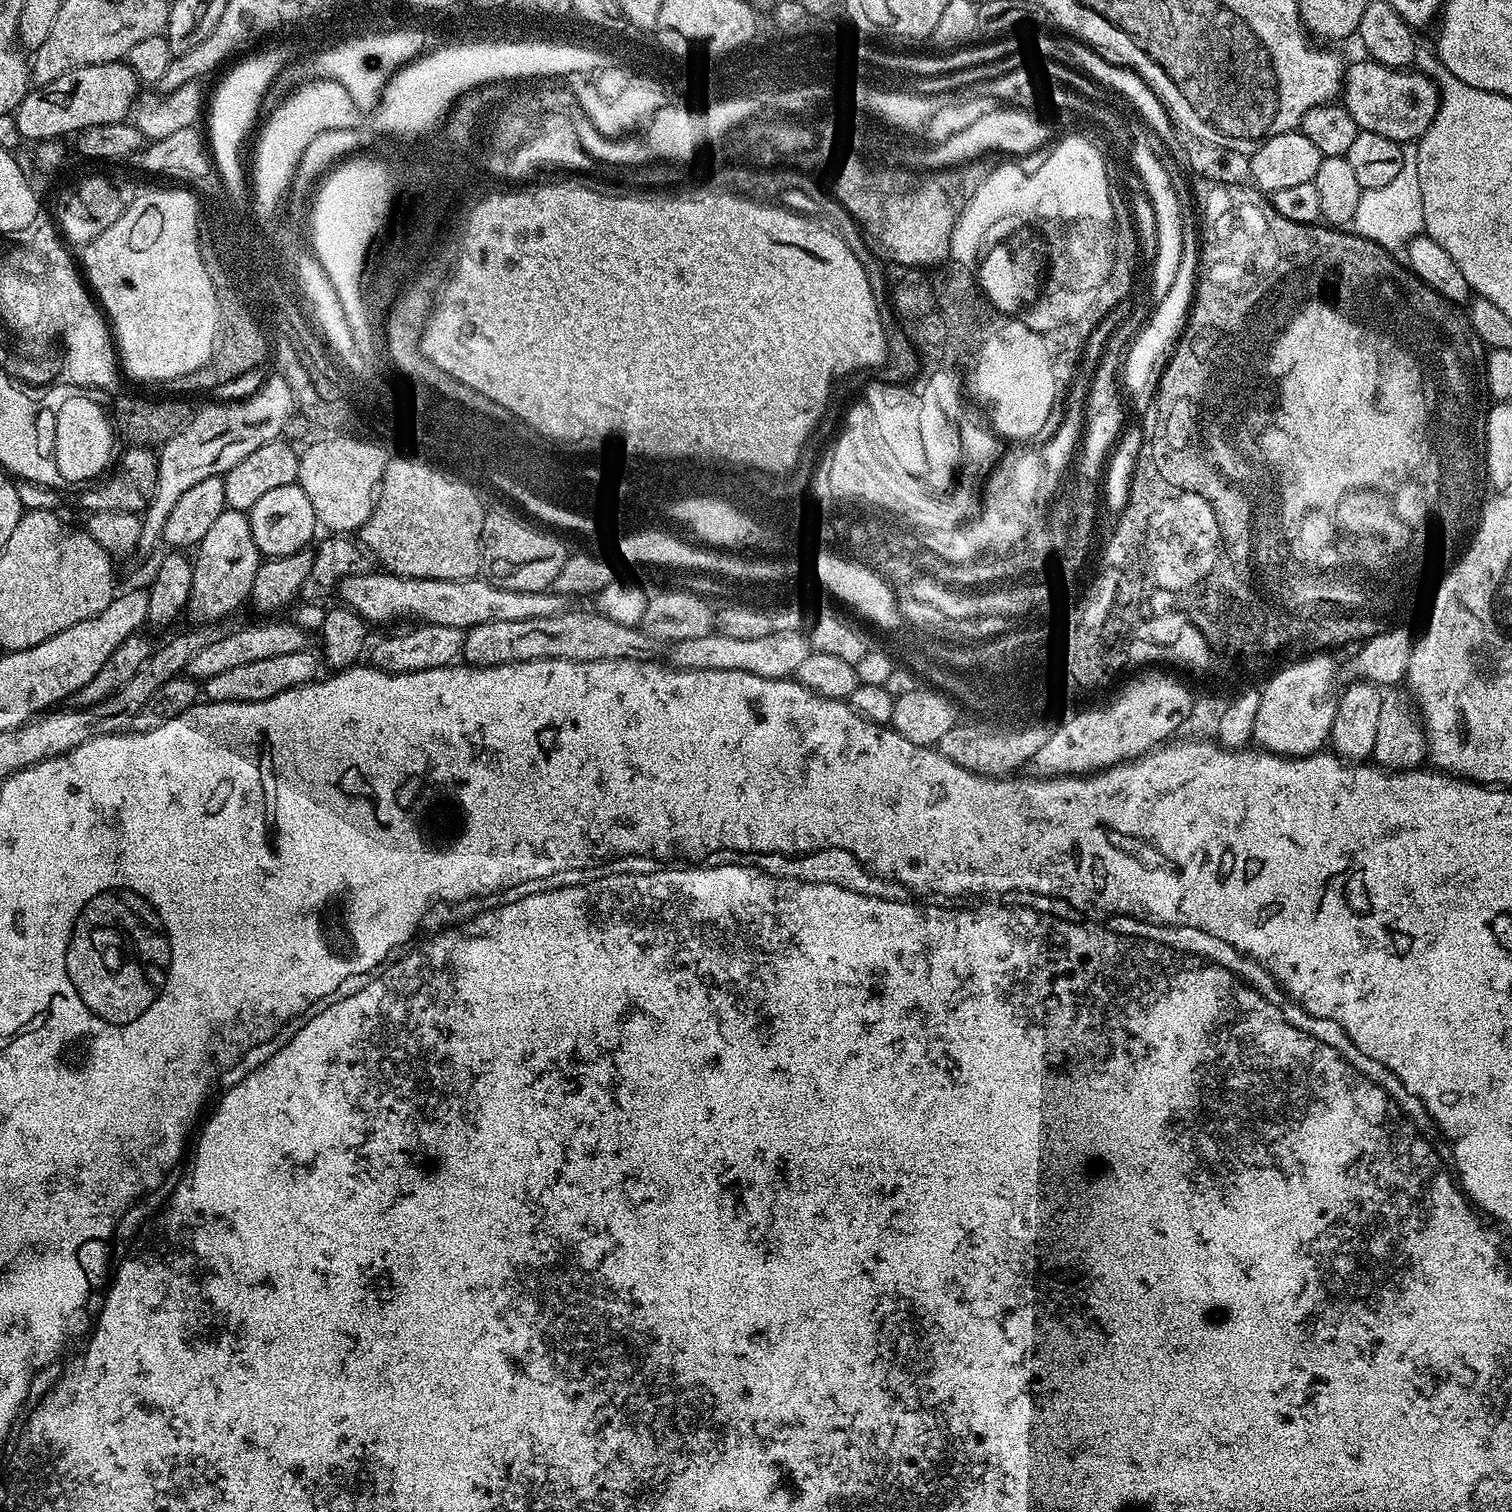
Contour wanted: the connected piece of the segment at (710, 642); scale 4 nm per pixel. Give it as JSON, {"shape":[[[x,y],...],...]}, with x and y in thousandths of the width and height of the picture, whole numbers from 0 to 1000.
{"shape":[[[474,417],[468,421],[457,422],[444,427],[441,438],[451,443],[491,443],[501,446],[505,450],[517,450],[523,448],[534,435],[536,423],[531,417],[509,419],[507,422],[483,422]]]}

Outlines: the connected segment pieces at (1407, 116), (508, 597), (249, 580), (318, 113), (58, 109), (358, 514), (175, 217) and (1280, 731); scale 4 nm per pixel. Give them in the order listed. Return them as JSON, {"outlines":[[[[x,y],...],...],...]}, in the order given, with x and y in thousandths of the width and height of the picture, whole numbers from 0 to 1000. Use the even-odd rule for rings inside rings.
{"outlines":[[[[901,38],[897,42],[892,42],[889,48],[888,56],[888,68],[889,72],[896,78],[896,81],[901,87],[914,89],[914,91],[919,91],[927,97],[938,93],[939,90],[947,83],[952,72],[952,59],[950,55],[938,46],[927,46],[917,45],[911,40]]],[[[245,377],[226,384],[224,392],[228,394],[227,399],[246,414],[259,413],[261,410],[275,410],[272,411],[309,417],[319,411],[345,411],[345,409],[364,409],[374,404],[374,395],[366,391],[335,390],[332,388],[327,388],[321,382],[288,384]]],[[[149,337],[144,340],[142,348],[136,353],[136,356],[129,363],[127,374],[127,392],[124,396],[124,404],[127,405],[130,411],[146,411],[147,407],[159,402],[167,394],[168,380],[173,368],[171,361],[168,361],[168,353],[165,351],[164,339]]],[[[209,53],[207,55],[200,55],[192,61],[192,63],[182,71],[176,82],[175,81],[173,83],[170,91],[171,89],[172,90],[167,101],[171,106],[166,107],[165,110],[171,110],[171,120],[166,121],[166,132],[169,132],[171,138],[173,138],[175,135],[180,135],[180,131],[183,128],[188,130],[200,106],[200,98],[209,87],[228,85],[231,81],[235,81],[239,74],[229,58],[222,54]]],[[[84,41],[54,44],[41,49],[36,54],[22,58],[9,75],[12,86],[17,93],[26,94],[44,91],[60,83],[75,82],[88,73],[91,68],[90,48]]],[[[212,290],[210,294],[198,299],[197,319],[208,335],[209,346],[220,353],[233,353],[246,341],[250,323],[258,304],[251,293],[231,290]]],[[[119,123],[114,124],[116,124],[94,128],[88,135],[83,137],[77,147],[54,164],[55,182],[73,212],[79,240],[90,253],[95,253],[97,249],[116,249],[130,243],[138,235],[142,219],[143,202],[140,190],[138,190],[138,183],[133,177],[129,163],[127,127],[121,126]]],[[[863,433],[859,437],[850,438],[838,448],[839,450],[837,451],[836,455],[833,456],[832,473],[829,475],[828,483],[828,489],[831,495],[841,497],[844,500],[868,500],[879,491],[882,480],[885,454],[884,455],[884,439],[878,434],[880,433]]]]}

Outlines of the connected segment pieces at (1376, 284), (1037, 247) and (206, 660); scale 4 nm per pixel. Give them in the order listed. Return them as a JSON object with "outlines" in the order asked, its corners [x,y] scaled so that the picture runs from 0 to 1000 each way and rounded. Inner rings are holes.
{"outlines":[[[[802,121],[799,125],[796,130],[794,176],[788,203],[786,205],[786,214],[769,247],[767,258],[755,272],[755,282],[758,291],[763,295],[765,310],[772,320],[779,321],[787,327],[792,327],[798,329],[799,333],[804,333],[804,323],[827,323],[827,327],[829,327],[831,331],[833,329],[832,336],[829,336],[832,339],[831,345],[828,349],[825,349],[827,365],[819,365],[819,377],[825,381],[825,384],[817,384],[817,386],[825,392],[825,394],[823,394],[823,403],[833,403],[833,413],[844,413],[847,420],[851,422],[854,421],[854,415],[862,415],[862,418],[865,418],[865,415],[878,415],[878,413],[876,413],[878,407],[872,407],[872,403],[868,401],[878,401],[878,398],[888,397],[885,399],[903,402],[896,403],[894,410],[907,410],[907,413],[910,413],[910,421],[918,418],[928,413],[934,401],[938,399],[939,396],[935,392],[940,372],[944,366],[944,360],[947,360],[946,354],[950,352],[950,357],[954,358],[950,358],[950,361],[959,360],[960,362],[962,360],[962,362],[968,366],[971,349],[978,347],[984,319],[982,315],[978,316],[972,306],[974,298],[976,296],[981,297],[984,290],[985,260],[982,229],[978,221],[975,221],[970,208],[964,202],[957,198],[953,193],[942,188],[933,177],[928,174],[926,175],[921,170],[923,169],[913,161],[901,157],[896,153],[887,152],[884,149],[872,151],[873,148],[870,147],[853,147],[853,144],[848,144],[845,139],[843,139],[838,129],[825,122]],[[796,249],[799,249],[800,261],[800,304],[794,304],[794,299],[791,299],[791,265],[794,265]],[[959,296],[963,296],[963,302],[958,306],[958,312],[956,312],[954,303],[958,302]]],[[[669,156],[659,161],[647,173],[647,190],[652,196],[658,199],[659,205],[667,208],[677,204],[688,193],[688,187],[692,185],[692,175],[694,174],[694,165],[692,159],[688,156]],[[659,185],[661,185],[659,188]],[[659,190],[659,193],[659,193]]],[[[177,409],[175,413],[167,413],[165,415],[159,415],[157,418],[149,417],[139,427],[134,427],[131,433],[124,438],[123,444],[130,451],[142,448],[149,443],[155,443],[155,440],[163,440],[163,438],[173,438],[176,435],[184,435],[186,433],[197,433],[208,429],[210,421],[206,421],[198,413],[192,413],[188,409]]]]}

